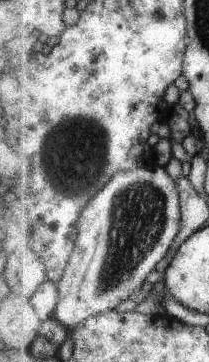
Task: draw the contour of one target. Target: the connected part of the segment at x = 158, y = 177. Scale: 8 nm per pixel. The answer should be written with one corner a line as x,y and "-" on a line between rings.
164,166
135,167
130,171
118,171
106,183
106,187
102,187
90,199
78,219
76,249
57,283
59,302
55,309
55,319
72,330
89,317
116,309
128,300
134,291
140,289
156,263
169,255
172,243
181,229
180,189

